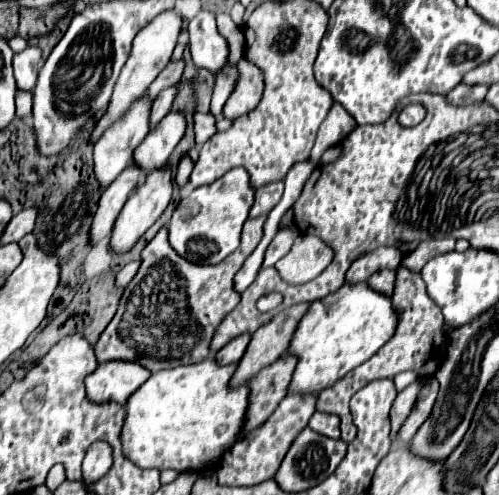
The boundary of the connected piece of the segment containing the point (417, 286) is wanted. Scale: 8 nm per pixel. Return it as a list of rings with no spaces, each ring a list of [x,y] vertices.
[[[399,266],[395,292],[393,292],[391,300],[393,300],[395,310],[399,312],[399,326],[397,326],[393,338],[387,344],[383,344],[383,348],[379,348],[367,362],[363,362],[363,366],[357,366],[355,370],[351,370],[351,374],[347,374],[347,378],[341,378],[339,382],[335,382],[335,386],[331,386],[331,390],[323,390],[321,400],[317,400],[319,412],[337,414],[341,418],[341,440],[343,442],[351,442],[357,434],[357,428],[355,428],[355,424],[351,420],[351,412],[349,412],[349,400],[357,390],[367,386],[367,382],[373,382],[379,378],[393,378],[405,370],[413,370],[419,376],[431,376],[439,368],[439,362],[427,362],[427,360],[433,352],[435,340],[439,340],[439,334],[441,334],[441,348],[445,350],[445,336],[441,332],[443,314],[441,314],[439,306],[429,298],[427,290],[425,290],[425,282],[421,280],[421,274],[413,274],[407,268]]]

